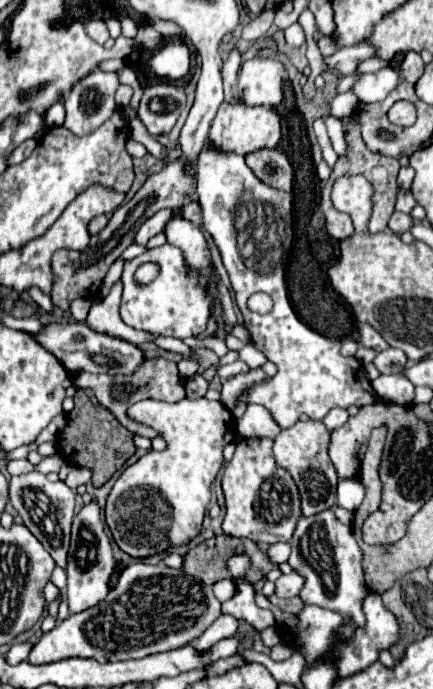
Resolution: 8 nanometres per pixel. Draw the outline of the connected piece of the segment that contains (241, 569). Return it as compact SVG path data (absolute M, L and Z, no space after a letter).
M235 556L229 560L229 572L233 576L243 576L247 572L247 564L249 564L247 556Z

